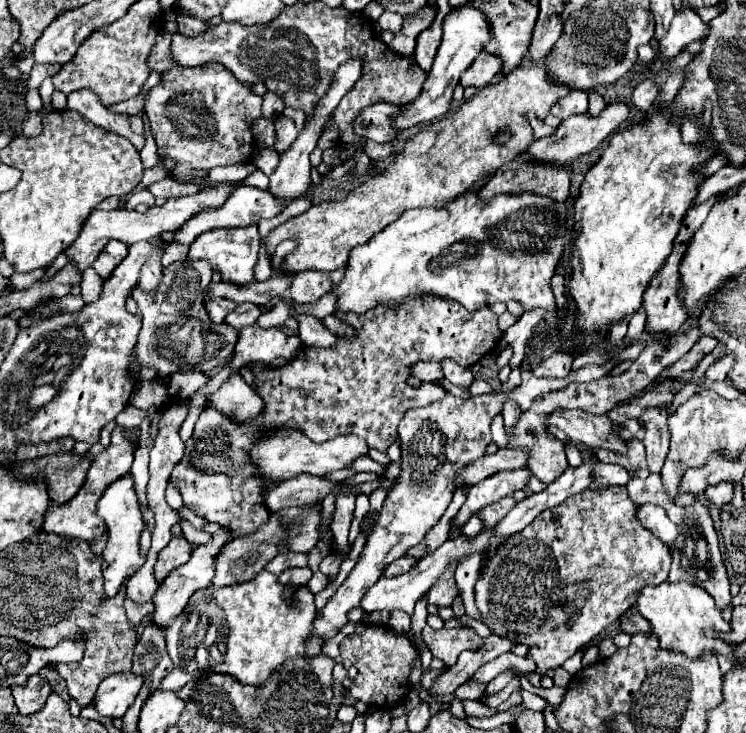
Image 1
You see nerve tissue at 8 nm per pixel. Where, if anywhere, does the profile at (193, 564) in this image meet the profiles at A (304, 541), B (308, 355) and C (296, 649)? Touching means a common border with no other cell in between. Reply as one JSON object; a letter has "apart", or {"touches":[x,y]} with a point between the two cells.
{"A":{"touches":[217,558]},"B":{"touches":[230,530]},"C":{"touches":[187,603]}}

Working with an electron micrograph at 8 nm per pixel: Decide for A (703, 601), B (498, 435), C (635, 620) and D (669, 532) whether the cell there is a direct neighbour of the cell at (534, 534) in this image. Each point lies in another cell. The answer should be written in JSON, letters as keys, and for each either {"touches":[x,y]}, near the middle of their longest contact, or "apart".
{"A":{"touches":[644,587]},"B":"apart","C":{"touches":[625,611]},"D":{"touches":[648,530]}}

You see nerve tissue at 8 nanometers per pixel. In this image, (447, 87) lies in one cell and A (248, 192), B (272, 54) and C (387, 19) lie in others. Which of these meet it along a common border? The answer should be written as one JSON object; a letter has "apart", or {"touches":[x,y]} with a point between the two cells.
{"A":"apart","B":{"touches":[418,93]},"C":"apart"}

